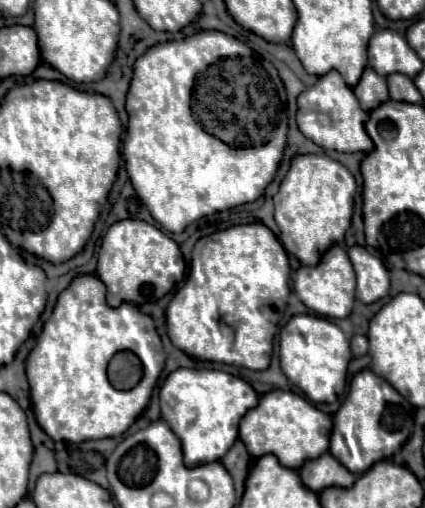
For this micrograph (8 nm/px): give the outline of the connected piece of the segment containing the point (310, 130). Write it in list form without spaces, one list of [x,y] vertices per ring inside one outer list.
[[[328,72],[326,76],[320,76],[318,82],[310,90],[306,90],[306,92],[302,92],[298,96],[298,128],[300,128],[300,132],[308,140],[312,140],[314,144],[318,144],[318,146],[322,146],[326,150],[336,150],[336,152],[370,152],[370,148],[374,148],[374,142],[366,134],[366,128],[364,128],[366,120],[368,120],[368,114],[360,108],[354,92],[344,84],[344,80],[342,80],[342,76],[338,72]]]

